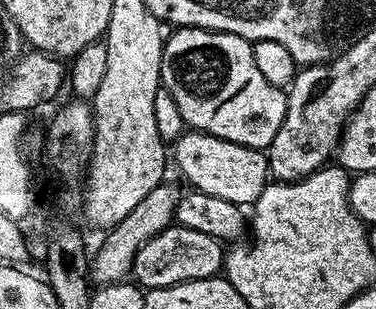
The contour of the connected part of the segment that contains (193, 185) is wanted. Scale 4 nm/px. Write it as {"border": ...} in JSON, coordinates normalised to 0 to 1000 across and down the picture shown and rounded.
{"border":[[[497,421],[457,466],[457,531],[484,553],[508,612],[596,641],[636,667],[670,667],[691,641],[721,579],[718,521],[705,489],[638,472],[596,447]]]}

